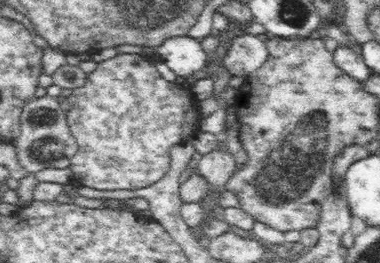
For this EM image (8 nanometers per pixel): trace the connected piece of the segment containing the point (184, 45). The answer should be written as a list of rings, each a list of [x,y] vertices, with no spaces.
[[[176,36],[166,40],[162,47],[155,49],[154,58],[183,78],[193,72],[207,69],[212,62],[211,55],[202,50],[199,40],[188,36]]]

